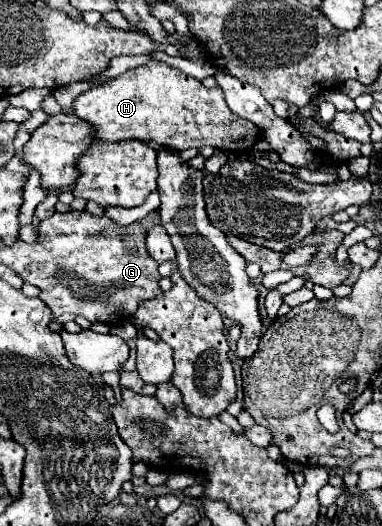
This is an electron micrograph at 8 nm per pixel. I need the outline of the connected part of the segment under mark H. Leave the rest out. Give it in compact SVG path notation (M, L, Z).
M147 62L139 68L127 70L121 76L109 80L103 86L95 86L73 100L73 114L93 126L93 136L101 142L121 142L121 140L141 140L149 142L155 140L159 146L165 148L205 148L213 146L219 150L233 150L233 152L249 152L253 150L255 140L259 138L259 128L249 120L239 118L233 114L223 100L221 88L205 88L199 80L185 76L181 70L167 66L165 62Z

